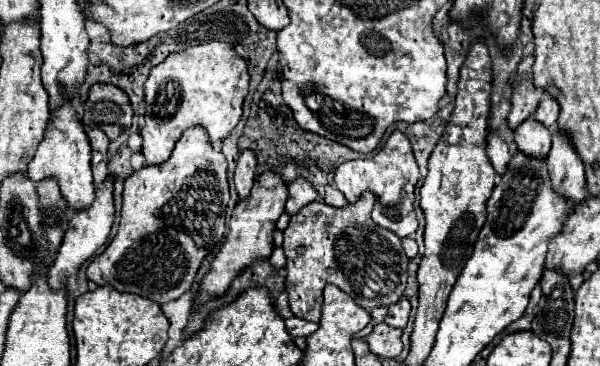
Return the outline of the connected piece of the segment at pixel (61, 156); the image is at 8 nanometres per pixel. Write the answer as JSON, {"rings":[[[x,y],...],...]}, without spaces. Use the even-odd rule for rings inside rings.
{"rings":[[[64,96],[62,108],[50,110],[46,134],[44,134],[44,140],[40,142],[34,158],[28,164],[28,176],[32,180],[56,176],[62,196],[66,198],[68,206],[74,210],[86,208],[94,200],[94,180],[92,180],[92,170],[90,170],[90,154],[92,154],[92,148],[88,144],[88,136],[84,132],[84,126],[80,122],[80,118],[76,116],[76,110],[68,102],[68,96]]]}

